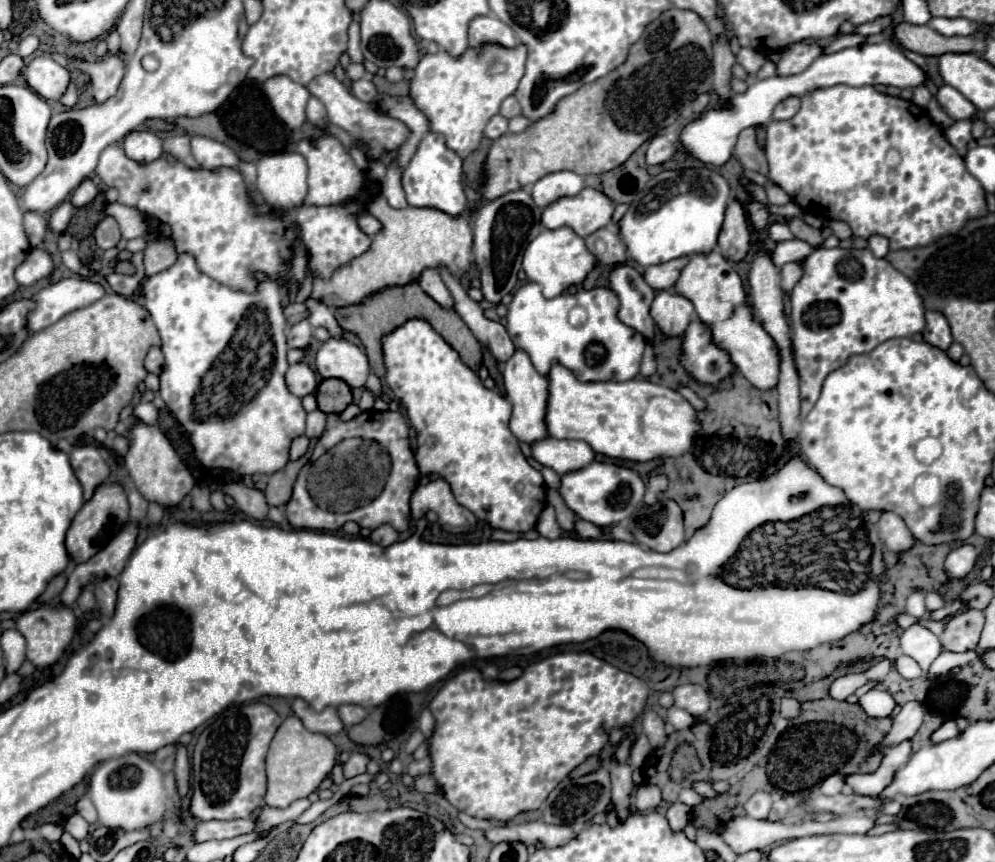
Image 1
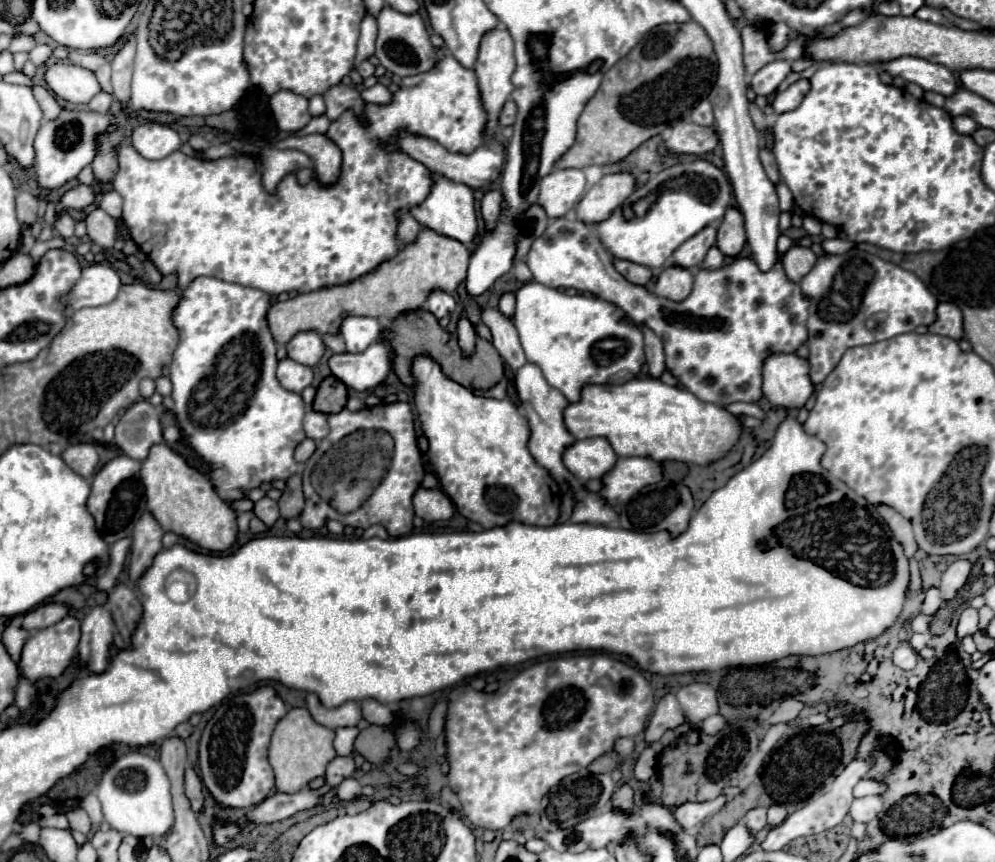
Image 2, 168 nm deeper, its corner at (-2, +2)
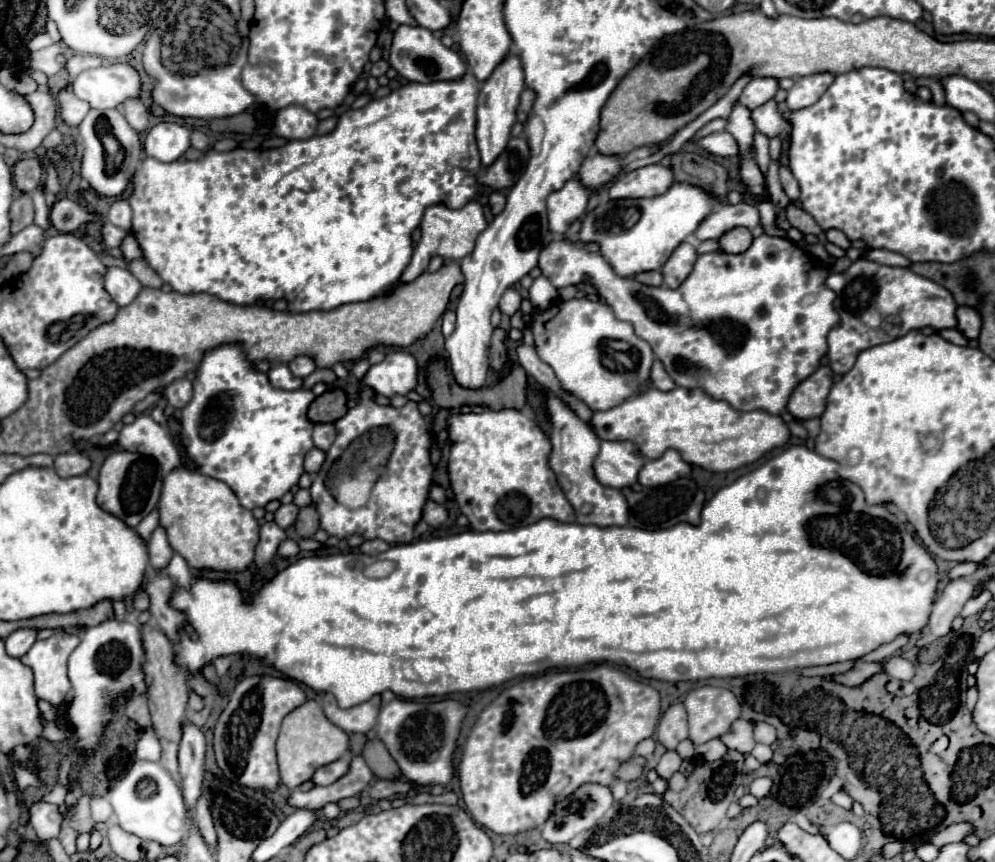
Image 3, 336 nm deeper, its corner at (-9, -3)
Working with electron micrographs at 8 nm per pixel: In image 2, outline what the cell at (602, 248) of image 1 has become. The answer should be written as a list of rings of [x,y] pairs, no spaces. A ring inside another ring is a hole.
[[[613,260],[617,272],[621,272],[629,282],[633,284],[649,284],[651,276],[653,276],[653,270],[647,268],[647,266],[641,266],[641,264],[635,264],[635,262],[627,262],[627,260]]]

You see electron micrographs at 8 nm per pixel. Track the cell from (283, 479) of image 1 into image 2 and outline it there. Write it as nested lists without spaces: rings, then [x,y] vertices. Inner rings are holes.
[[[295,474],[287,480],[287,488],[279,500],[279,508],[281,508],[281,516],[285,520],[289,518],[297,518],[303,512],[303,490],[301,490],[301,476]]]

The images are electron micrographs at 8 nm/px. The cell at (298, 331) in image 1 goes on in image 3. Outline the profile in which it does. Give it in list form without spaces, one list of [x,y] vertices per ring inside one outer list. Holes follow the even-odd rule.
[[[298,355],[298,357],[294,357],[294,359],[288,363],[288,367],[290,367],[290,371],[292,371],[294,375],[298,375],[298,377],[308,377],[308,375],[316,369],[316,361],[314,361],[312,357],[308,357],[308,355]]]

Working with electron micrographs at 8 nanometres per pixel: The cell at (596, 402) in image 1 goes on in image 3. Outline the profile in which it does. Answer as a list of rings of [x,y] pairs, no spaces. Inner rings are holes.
[[[652,387],[608,411],[594,411],[588,425],[602,441],[626,439],[636,443],[638,453],[646,459],[658,459],[666,449],[676,449],[686,463],[714,473],[748,465],[766,451],[784,445],[790,437],[786,423],[776,415],[766,411],[734,411],[726,401],[718,401],[702,389],[688,391],[684,387],[668,393]]]

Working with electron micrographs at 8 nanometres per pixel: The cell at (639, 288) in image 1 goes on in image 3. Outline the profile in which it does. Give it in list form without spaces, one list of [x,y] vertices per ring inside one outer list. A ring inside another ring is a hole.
[[[654,361],[654,365],[652,365],[652,375],[650,375],[650,379],[652,379],[652,385],[656,387],[656,389],[660,389],[660,391],[672,391],[674,387],[676,387],[676,383],[670,379],[670,375],[666,373],[666,369],[664,369],[664,363],[662,361]]]

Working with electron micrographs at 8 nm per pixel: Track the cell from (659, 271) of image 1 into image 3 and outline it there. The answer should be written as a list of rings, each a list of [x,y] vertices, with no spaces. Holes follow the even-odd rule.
[[[752,203],[724,205],[724,207],[718,207],[718,211],[714,211],[714,215],[710,215],[710,219],[706,219],[706,223],[698,227],[698,231],[694,231],[694,239],[698,243],[708,239],[720,239],[726,231],[734,229],[736,225],[754,229],[758,223],[760,223],[760,217],[758,217],[756,205]]]

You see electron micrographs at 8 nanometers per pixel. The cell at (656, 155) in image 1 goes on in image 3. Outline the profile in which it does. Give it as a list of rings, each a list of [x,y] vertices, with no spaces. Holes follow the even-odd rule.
[[[728,131],[710,133],[696,143],[700,149],[704,149],[706,153],[716,155],[716,157],[734,157],[738,153],[738,145],[734,143],[734,137]]]

